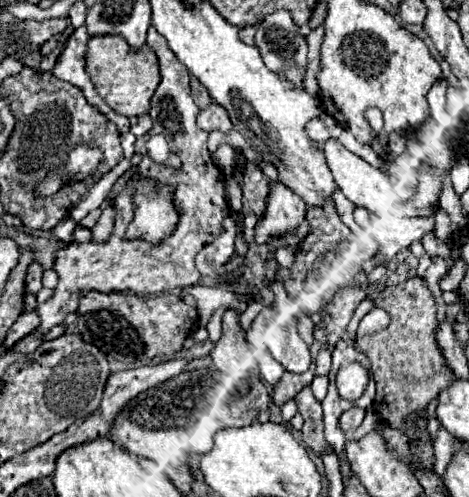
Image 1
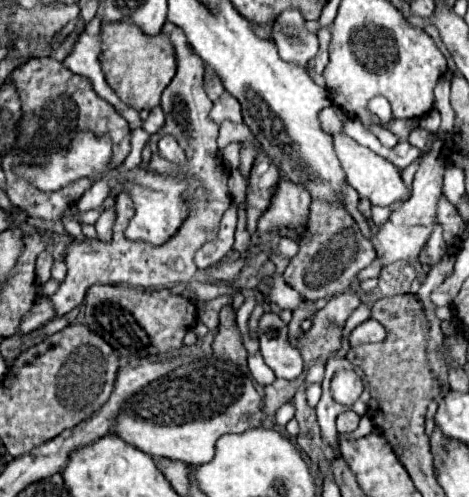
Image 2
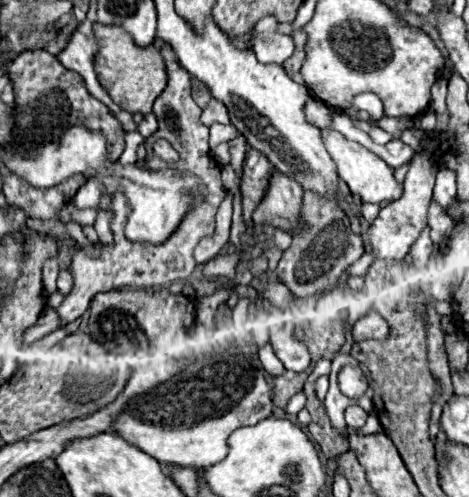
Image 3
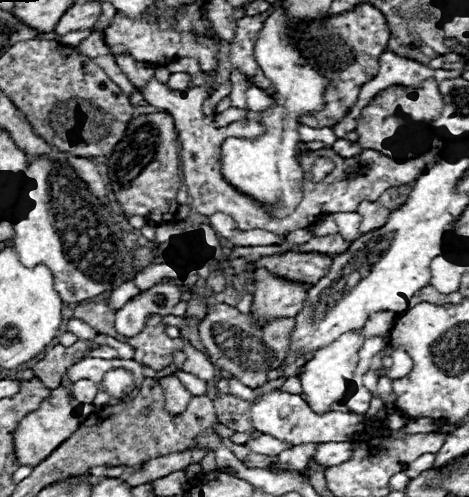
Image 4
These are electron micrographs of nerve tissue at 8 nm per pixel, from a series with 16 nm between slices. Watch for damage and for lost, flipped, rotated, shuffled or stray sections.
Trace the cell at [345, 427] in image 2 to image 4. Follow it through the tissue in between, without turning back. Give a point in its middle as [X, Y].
[83, 391]

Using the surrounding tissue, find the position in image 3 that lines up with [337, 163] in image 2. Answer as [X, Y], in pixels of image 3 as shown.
[326, 154]

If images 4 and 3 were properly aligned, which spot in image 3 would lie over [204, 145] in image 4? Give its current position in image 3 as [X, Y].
[129, 261]

